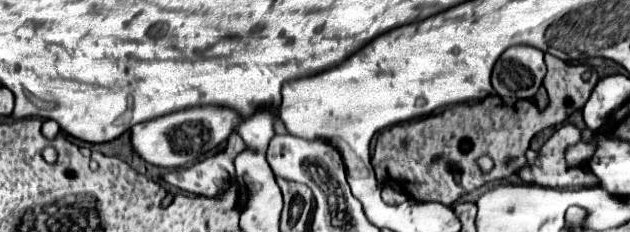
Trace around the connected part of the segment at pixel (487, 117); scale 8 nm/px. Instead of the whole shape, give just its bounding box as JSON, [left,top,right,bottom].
[371,55,599,205]

